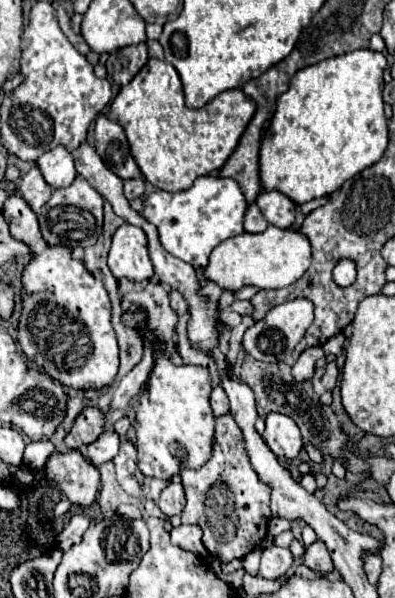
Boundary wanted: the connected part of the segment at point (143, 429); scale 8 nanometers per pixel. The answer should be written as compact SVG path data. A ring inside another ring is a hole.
M159 355L155 371L151 371L145 393L139 399L135 417L139 469L143 475L171 479L181 469L199 469L211 457L215 417L209 407L211 379L203 367L173 365L165 355Z

